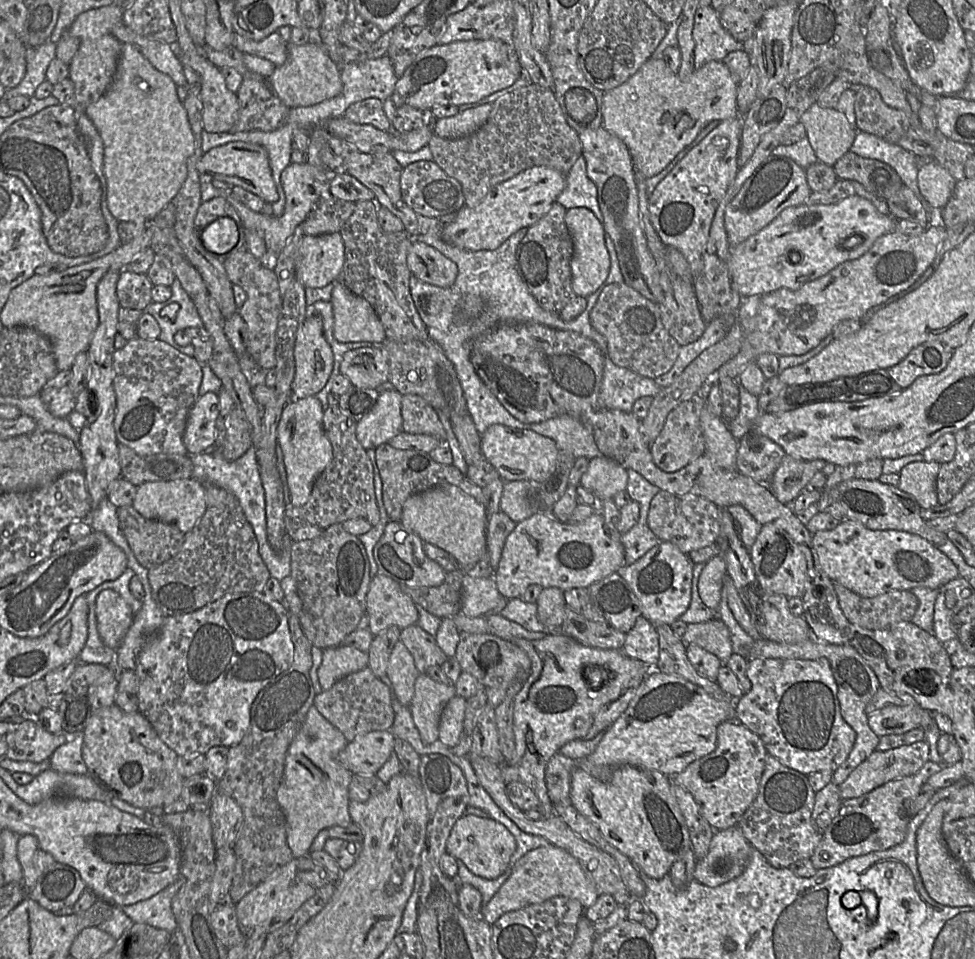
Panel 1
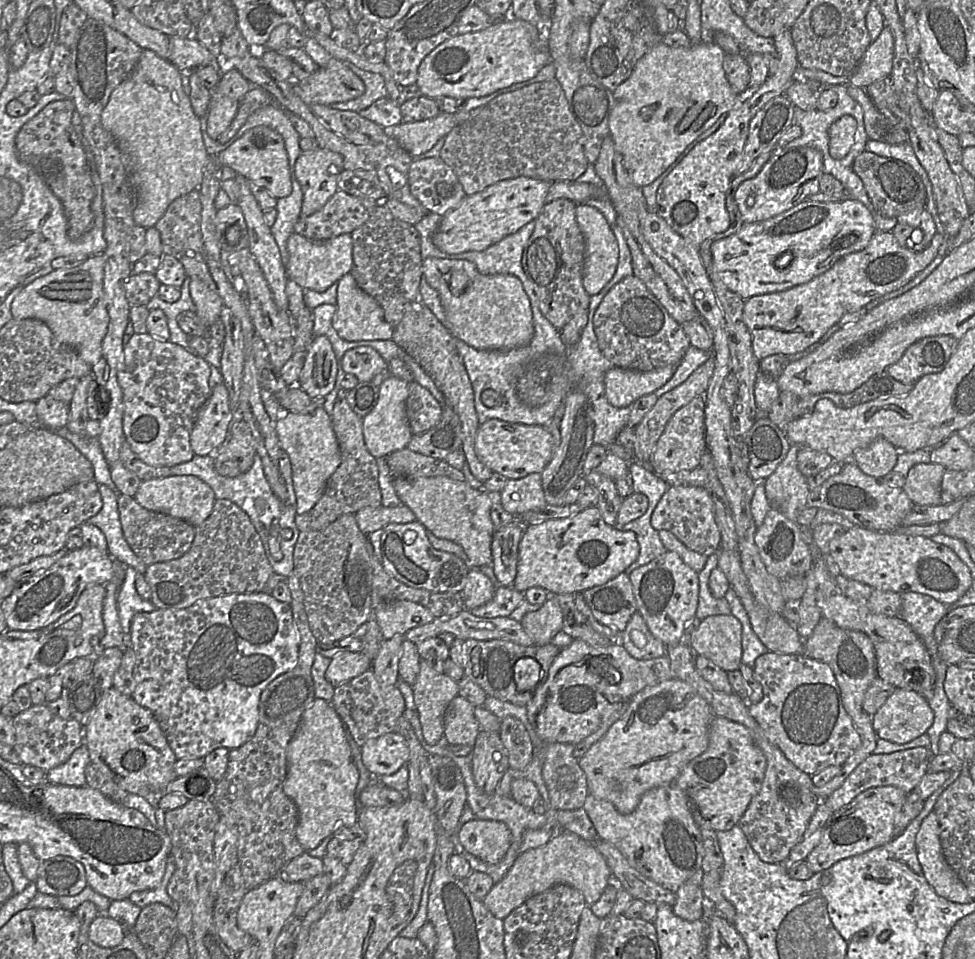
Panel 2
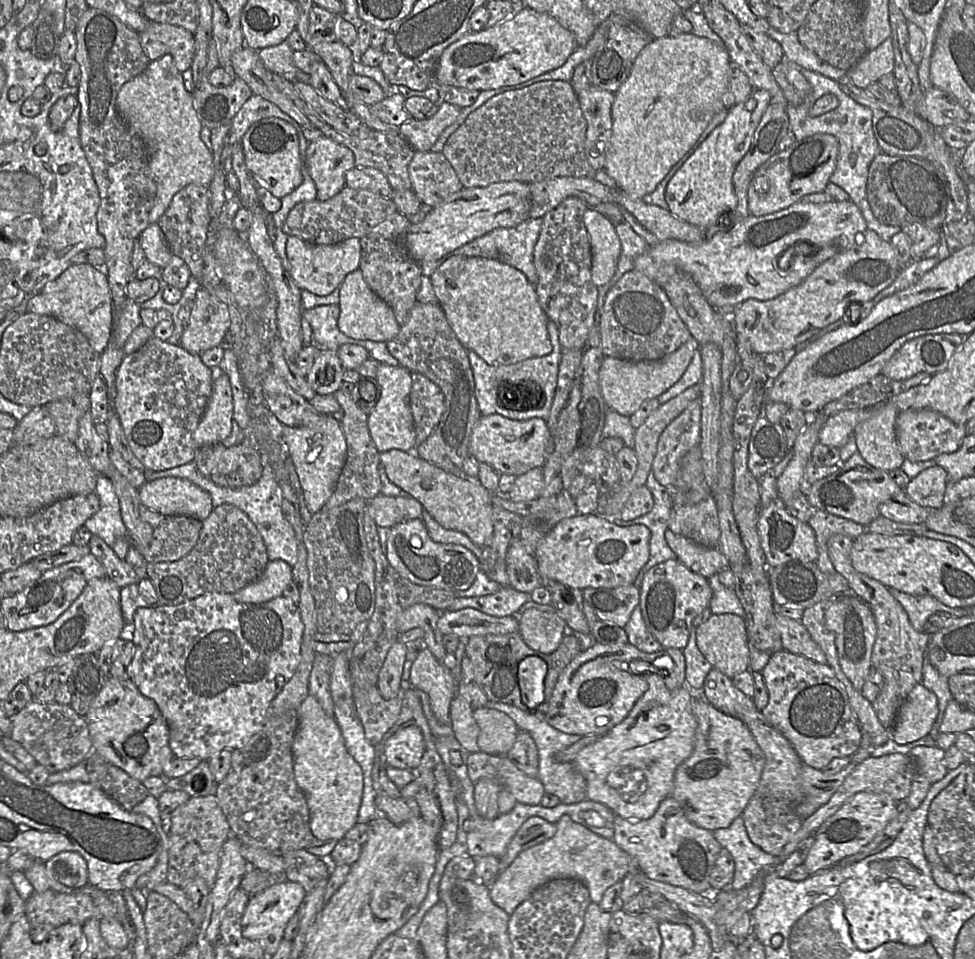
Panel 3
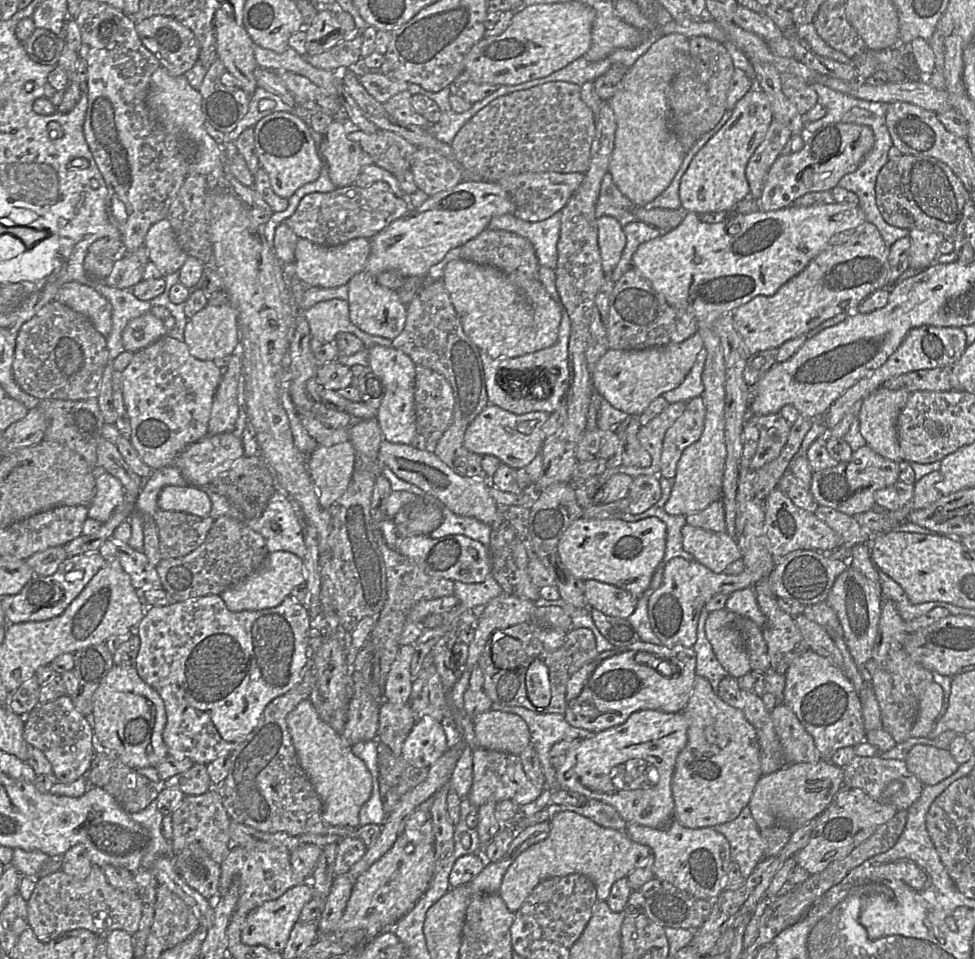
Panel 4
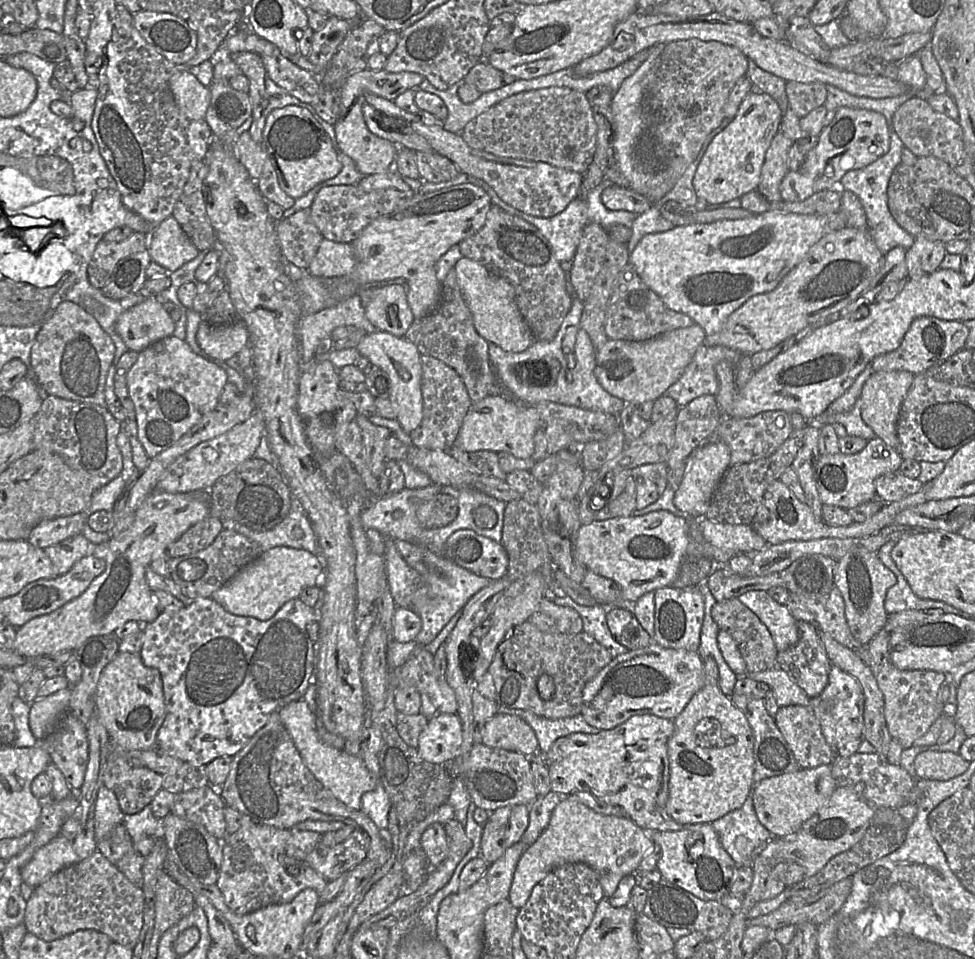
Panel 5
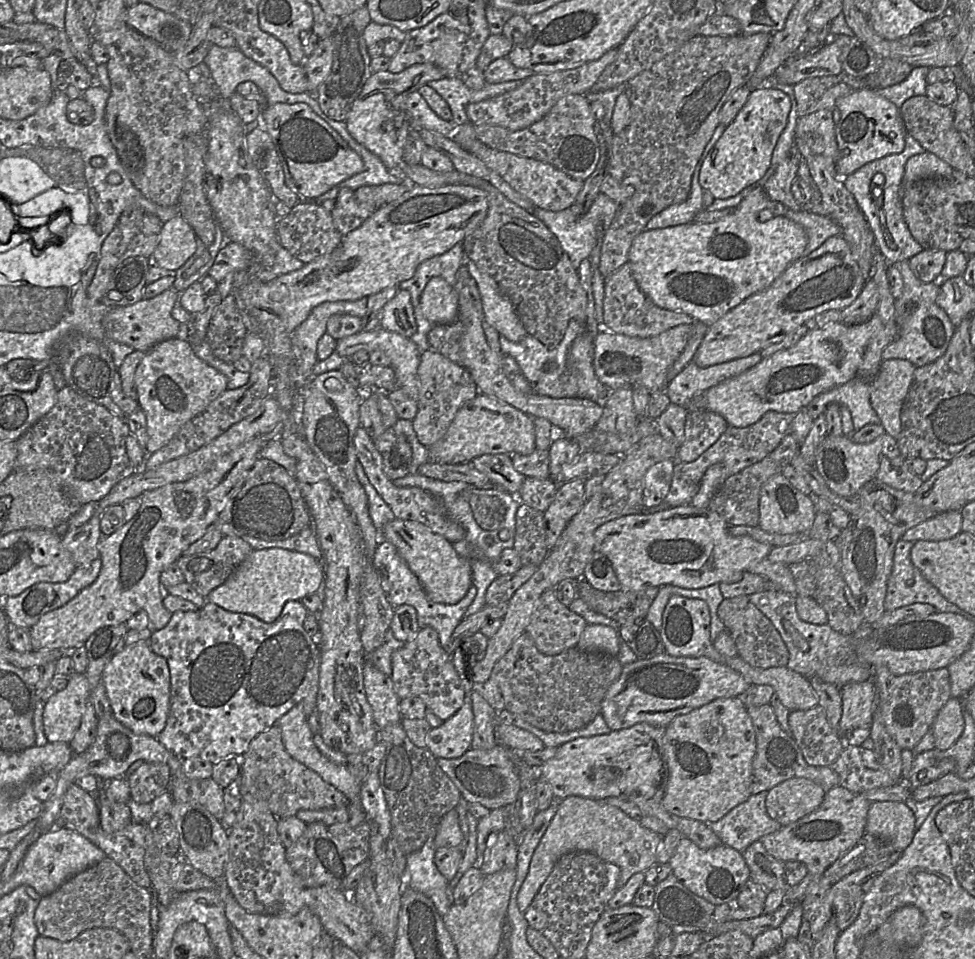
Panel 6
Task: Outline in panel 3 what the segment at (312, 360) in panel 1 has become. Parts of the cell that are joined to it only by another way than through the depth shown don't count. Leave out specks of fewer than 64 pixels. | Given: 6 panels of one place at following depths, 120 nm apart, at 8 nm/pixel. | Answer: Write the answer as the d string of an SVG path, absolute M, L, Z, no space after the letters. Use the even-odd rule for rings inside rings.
M321 349L312 368L306 374L310 387L318 395L331 395L341 388L344 368L336 351Z

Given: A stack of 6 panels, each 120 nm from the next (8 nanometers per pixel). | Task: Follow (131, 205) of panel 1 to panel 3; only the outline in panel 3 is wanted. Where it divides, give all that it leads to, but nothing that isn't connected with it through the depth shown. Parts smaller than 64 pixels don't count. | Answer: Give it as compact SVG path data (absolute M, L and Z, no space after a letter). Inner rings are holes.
M164 55L126 82L116 99L117 111L127 126L143 141L149 153L149 168L157 186L149 223L157 223L173 197L190 184L208 187L214 174L213 152L201 139L203 125L194 107L193 95L185 89L173 58Z

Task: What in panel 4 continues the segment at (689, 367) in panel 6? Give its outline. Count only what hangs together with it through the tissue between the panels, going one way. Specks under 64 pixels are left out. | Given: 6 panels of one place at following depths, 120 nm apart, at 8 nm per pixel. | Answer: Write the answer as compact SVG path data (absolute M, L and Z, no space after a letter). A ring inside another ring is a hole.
M702 347L683 381L676 388L662 394L668 403L687 402L694 397L702 395L704 385L701 376L706 356L706 349Z

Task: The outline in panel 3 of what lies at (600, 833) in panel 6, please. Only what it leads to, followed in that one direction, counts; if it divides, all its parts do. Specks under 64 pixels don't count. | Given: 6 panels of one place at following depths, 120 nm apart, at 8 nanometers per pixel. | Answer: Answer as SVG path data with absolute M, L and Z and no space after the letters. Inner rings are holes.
M563 815L556 823L555 835L520 852L514 861L489 886L492 901L509 916L527 900L538 887L560 878L581 881L589 890L591 902L599 904L605 891L636 869L633 858L617 846L612 839L604 838L588 827Z

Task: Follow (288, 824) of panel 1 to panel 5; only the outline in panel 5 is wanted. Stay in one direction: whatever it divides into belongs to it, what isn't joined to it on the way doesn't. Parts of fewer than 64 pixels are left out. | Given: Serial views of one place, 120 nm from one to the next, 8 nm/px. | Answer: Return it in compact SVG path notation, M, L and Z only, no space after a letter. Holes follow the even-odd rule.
M305 699L293 701L281 708L280 718L308 770L348 808L360 810L362 795L373 790L376 785L375 778L363 760L344 750L330 747L319 739L315 717Z

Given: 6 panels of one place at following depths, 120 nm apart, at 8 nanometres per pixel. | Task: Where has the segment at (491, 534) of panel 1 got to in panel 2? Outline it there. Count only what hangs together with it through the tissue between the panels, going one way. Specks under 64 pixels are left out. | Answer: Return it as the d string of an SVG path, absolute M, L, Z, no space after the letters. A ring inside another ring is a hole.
M513 521L494 531L491 543L492 567L501 586L512 587L518 564L519 544L524 533L525 523Z

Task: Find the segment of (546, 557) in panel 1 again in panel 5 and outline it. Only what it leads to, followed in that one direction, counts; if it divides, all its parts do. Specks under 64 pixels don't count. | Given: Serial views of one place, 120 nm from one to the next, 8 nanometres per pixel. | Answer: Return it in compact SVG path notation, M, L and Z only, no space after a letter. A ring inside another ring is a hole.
M659 510L641 516L615 517L581 525L578 530L576 551L588 570L615 581L622 591L623 600L636 602L644 594L671 586L681 566L690 554L691 538L688 520L669 511Z

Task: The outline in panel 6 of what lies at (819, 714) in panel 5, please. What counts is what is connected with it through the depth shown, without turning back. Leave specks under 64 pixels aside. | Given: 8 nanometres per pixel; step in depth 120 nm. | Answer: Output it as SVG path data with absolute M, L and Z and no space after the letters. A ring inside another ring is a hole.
M873 680L851 682L840 688L842 715L838 725L841 734L869 727L877 707L877 687Z

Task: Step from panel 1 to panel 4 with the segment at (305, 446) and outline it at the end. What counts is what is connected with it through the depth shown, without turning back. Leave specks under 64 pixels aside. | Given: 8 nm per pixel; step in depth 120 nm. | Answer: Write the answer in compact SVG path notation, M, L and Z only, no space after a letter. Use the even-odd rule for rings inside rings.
M350 439L332 446L318 445L307 457L321 507L329 508L345 492L355 469L355 459Z

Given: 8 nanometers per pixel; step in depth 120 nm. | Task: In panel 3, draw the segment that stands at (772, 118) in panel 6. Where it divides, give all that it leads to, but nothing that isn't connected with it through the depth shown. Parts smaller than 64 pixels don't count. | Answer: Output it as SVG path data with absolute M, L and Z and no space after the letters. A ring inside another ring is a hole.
M754 89L744 101L729 110L725 121L709 134L668 182L665 200L672 215L699 229L706 229L716 225L725 211L735 212L738 198L733 174L748 152L755 130L771 102L768 91Z

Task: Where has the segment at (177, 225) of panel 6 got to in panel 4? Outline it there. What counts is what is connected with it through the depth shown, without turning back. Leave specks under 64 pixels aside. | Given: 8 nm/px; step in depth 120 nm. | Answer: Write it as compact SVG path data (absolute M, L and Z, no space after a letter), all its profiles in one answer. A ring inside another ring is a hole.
M166 218L151 226L146 234L144 246L147 248L149 261L156 265L163 276L179 271L189 257L179 246L173 228Z

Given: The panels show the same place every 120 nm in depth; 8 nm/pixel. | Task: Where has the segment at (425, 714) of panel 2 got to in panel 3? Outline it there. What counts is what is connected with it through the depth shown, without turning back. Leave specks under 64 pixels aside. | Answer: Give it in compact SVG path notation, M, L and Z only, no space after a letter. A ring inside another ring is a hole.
M427 648L418 652L417 658L412 664L410 685L427 694L433 715L440 724L450 724L450 704L457 694L457 683L451 674L451 670L447 669L443 662L440 663Z

